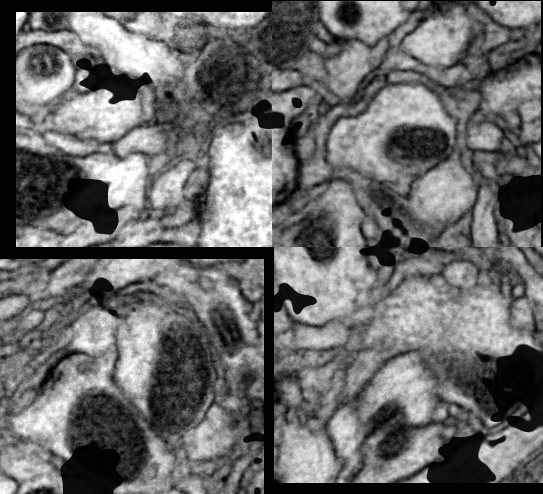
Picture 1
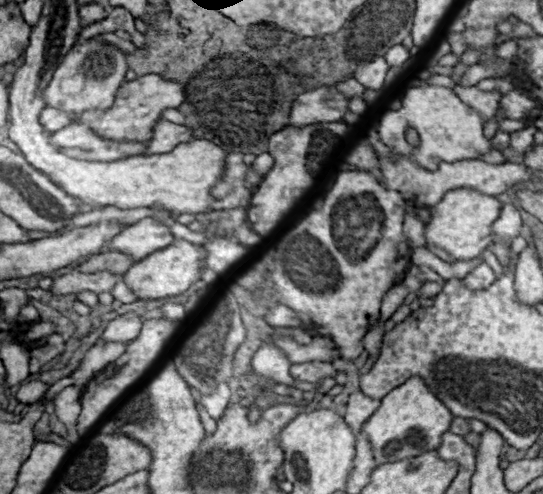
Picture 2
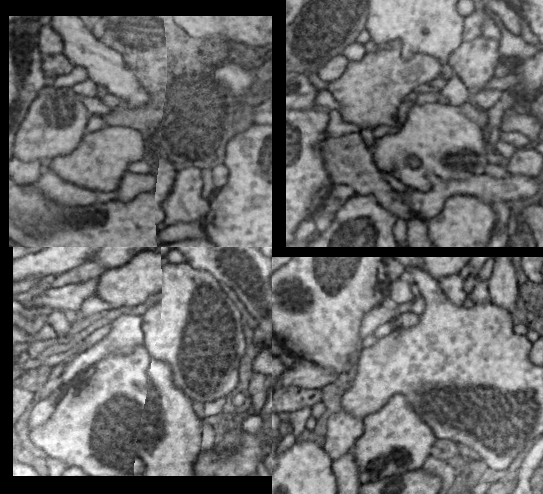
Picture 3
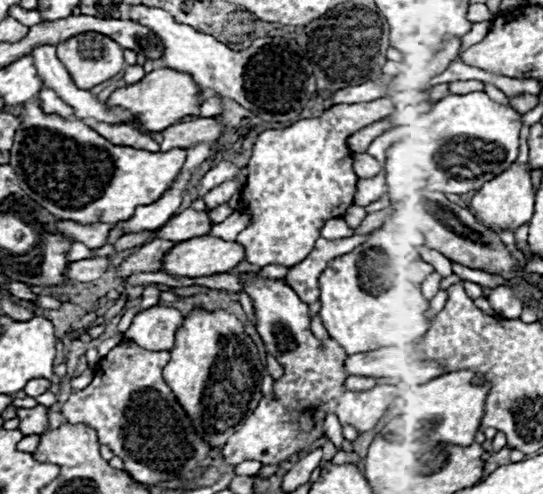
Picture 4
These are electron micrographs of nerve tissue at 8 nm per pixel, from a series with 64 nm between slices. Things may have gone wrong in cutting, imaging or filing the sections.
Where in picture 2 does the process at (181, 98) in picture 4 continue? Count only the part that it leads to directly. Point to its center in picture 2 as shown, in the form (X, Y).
(139, 105)

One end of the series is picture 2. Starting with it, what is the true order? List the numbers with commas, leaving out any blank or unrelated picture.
2, 3, 1, 4

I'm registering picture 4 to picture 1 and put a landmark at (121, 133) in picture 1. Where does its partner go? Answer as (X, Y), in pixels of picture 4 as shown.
(163, 124)

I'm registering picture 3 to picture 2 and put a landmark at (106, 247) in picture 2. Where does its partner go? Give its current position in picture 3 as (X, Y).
(67, 262)

